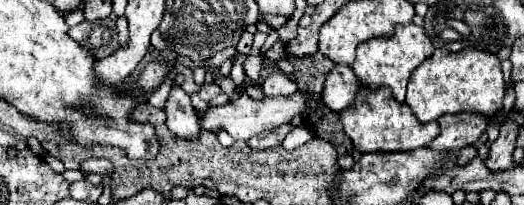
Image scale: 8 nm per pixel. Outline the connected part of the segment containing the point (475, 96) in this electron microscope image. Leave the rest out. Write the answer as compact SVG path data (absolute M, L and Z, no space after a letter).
M436 49L410 77L406 103L418 117L418 121L436 121L444 113L478 113L490 117L502 111L504 77L500 61L494 53L480 49L462 49L458 53Z

